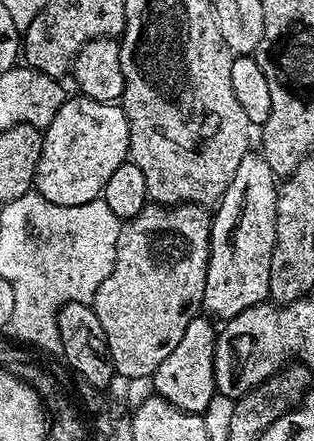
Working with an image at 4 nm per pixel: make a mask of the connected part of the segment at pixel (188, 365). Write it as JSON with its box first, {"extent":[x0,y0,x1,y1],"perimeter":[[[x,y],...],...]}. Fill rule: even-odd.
{"extent":[152,316,216,414],"perimeter":[[[196,316],[192,319],[188,328],[184,328],[184,336],[180,344],[176,344],[172,352],[168,352],[164,364],[160,364],[152,375],[153,393],[184,412],[203,414],[208,408],[208,400],[212,400],[216,393],[214,389],[215,337],[216,326],[209,317]]]}

